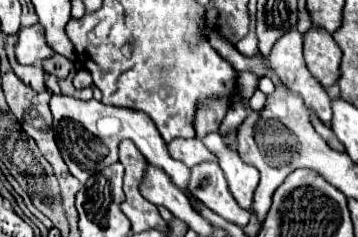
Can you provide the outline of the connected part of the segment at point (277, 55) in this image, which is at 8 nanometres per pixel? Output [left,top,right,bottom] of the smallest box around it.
[269,30,331,120]

